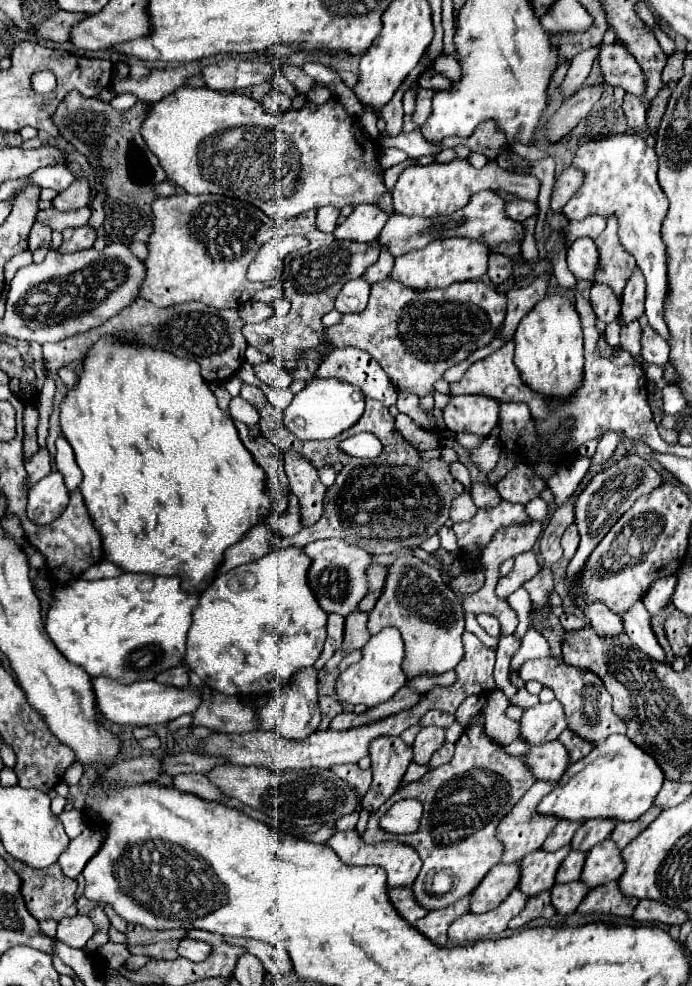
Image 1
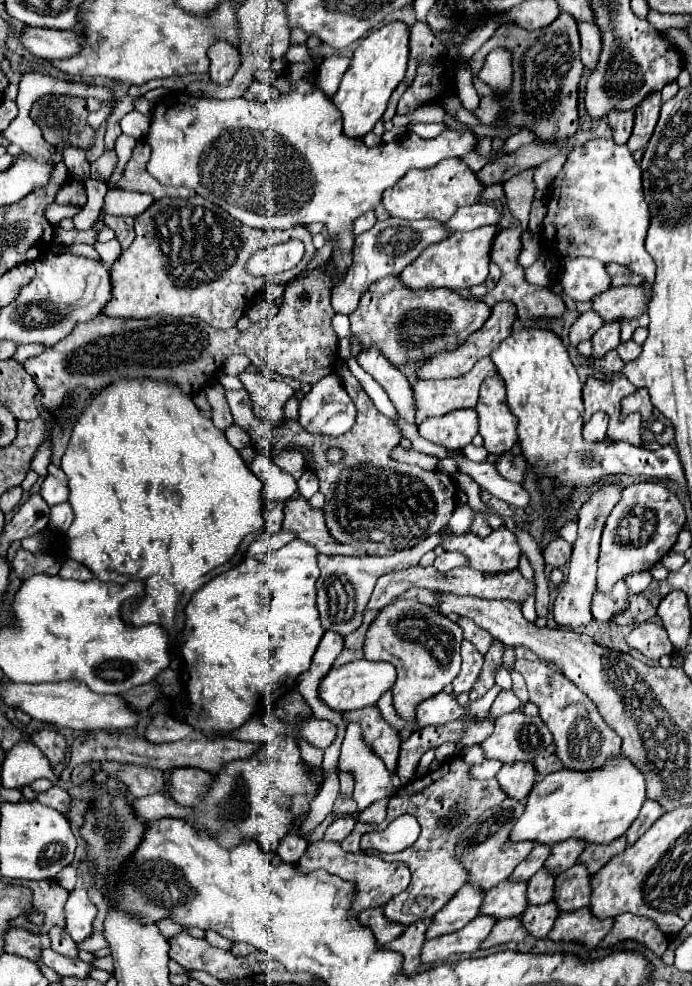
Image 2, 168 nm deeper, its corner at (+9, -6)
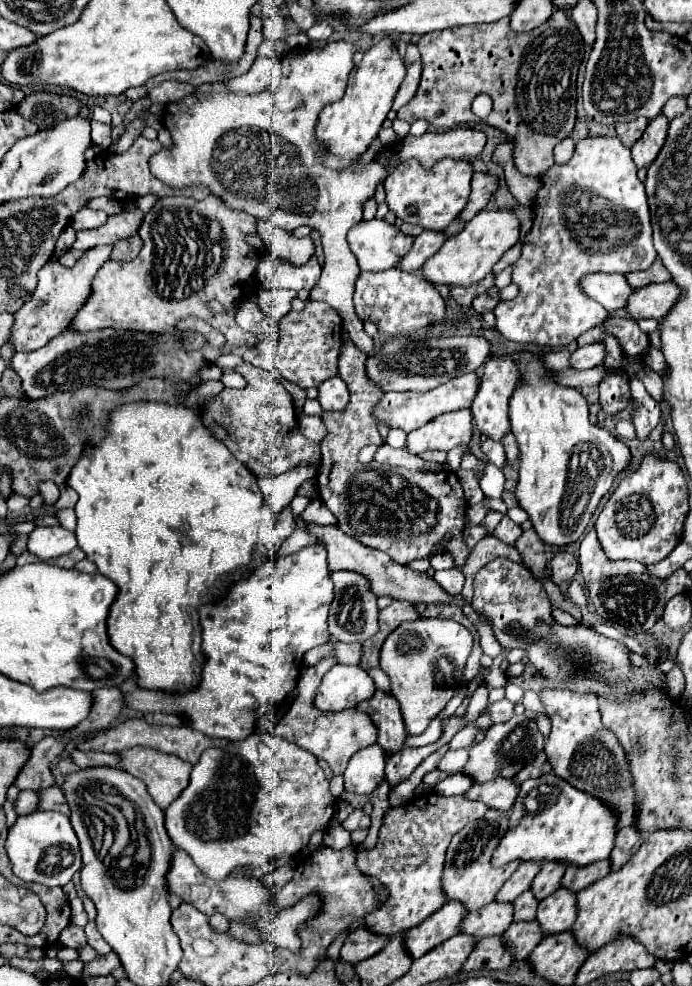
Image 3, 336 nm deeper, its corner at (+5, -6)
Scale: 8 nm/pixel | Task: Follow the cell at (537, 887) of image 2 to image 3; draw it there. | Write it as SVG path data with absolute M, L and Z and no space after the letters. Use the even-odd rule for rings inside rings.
M528 891L522 893L512 905L514 905L514 921L532 921L536 917L538 899L534 899L534 895L530 895Z

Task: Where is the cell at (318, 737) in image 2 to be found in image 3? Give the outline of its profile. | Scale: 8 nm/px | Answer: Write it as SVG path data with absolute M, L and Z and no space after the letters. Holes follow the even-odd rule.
M328 655L328 657L320 659L314 667L306 669L300 675L300 681L298 681L300 695L290 705L290 709L286 711L286 715L278 721L278 725L274 727L274 735L280 735L280 737L288 739L290 743L296 743L296 745L304 747L306 751L314 753L318 759L324 759L330 765L330 769L332 769L334 775L344 775L344 769L346 769L350 757L356 751L360 751L360 749L364 749L368 745L374 745L377 742L377 728L370 721L368 713L358 711L356 708L344 709L340 713L322 713L322 711L318 711L312 705L312 697L316 693L316 687L320 683L322 675L332 665L336 665L336 663L338 663L336 657Z

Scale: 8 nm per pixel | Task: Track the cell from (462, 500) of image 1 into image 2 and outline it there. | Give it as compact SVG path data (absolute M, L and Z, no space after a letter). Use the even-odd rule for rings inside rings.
M506 527L498 529L496 533L490 533L483 539L472 531L464 535L454 535L448 531L442 545L448 551L456 549L466 557L470 557L470 567L482 571L484 575L514 571L520 559L520 547L516 535Z

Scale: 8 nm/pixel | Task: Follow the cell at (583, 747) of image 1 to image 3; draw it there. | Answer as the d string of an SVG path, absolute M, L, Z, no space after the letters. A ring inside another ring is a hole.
M540 753L532 763L528 763L516 777L514 777L514 783L522 783L526 781L528 777L540 777L540 775L546 775L550 773L550 763L546 763L546 755Z

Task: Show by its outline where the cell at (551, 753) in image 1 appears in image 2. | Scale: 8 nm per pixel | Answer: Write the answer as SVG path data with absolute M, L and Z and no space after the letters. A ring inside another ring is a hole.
M514 761L514 763L502 765L496 779L498 779L498 783L502 783L502 789L506 791L508 797L524 801L526 795L534 787L536 775L538 775L538 771L532 761Z

